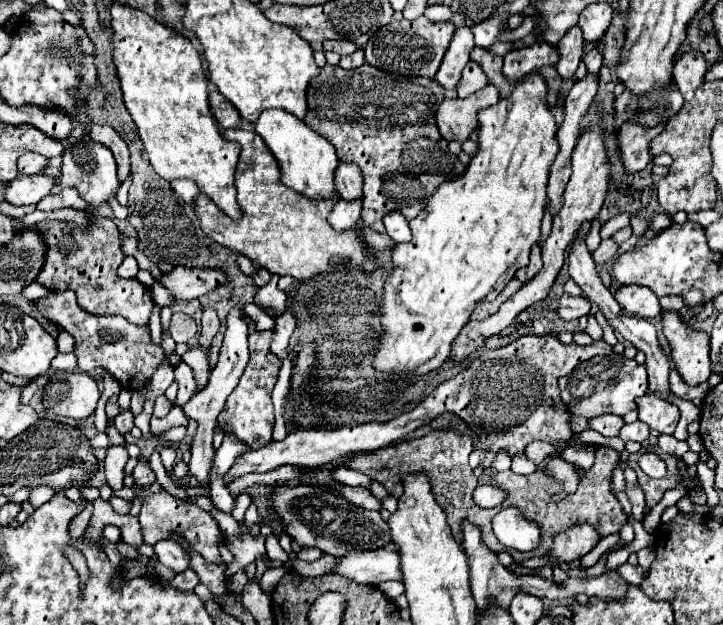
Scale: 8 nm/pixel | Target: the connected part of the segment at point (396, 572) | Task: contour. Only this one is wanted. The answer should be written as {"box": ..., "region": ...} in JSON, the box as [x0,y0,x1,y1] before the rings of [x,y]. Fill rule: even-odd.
{"box":[335,548,401,586],"region":[[[379,548],[367,552],[347,552],[347,556],[335,558],[335,574],[343,574],[357,584],[377,586],[385,580],[401,580],[399,554],[395,550]]]}

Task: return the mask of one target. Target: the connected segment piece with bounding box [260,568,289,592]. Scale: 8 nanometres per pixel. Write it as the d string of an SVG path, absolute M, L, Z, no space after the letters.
M277 568L277 570L267 570L261 579L260 585L263 586L263 590L265 592L269 592L271 588L275 588L277 584L279 584L279 580L287 574L289 570L285 570L285 568Z

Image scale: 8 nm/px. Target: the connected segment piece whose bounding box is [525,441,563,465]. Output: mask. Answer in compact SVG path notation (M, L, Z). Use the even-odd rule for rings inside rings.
M533 441L525 449L525 454L528 459L539 465L544 458L551 453L562 453L563 450L559 450L547 442Z

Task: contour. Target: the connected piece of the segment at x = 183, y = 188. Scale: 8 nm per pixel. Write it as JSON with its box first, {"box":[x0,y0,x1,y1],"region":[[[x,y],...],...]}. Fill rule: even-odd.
{"box":[171,178,199,204],"region":[[[179,178],[179,180],[173,180],[171,186],[173,186],[173,190],[175,190],[175,192],[177,192],[177,194],[187,202],[187,204],[193,204],[195,194],[199,194],[199,190],[197,190],[197,186],[195,186],[193,180]]]}

